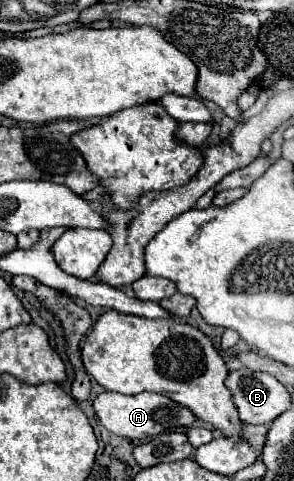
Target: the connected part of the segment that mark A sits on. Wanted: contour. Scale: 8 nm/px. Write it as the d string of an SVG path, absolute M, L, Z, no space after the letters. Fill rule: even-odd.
M102 392L94 400L94 412L112 434L132 438L132 440L144 440L170 428L192 426L198 420L186 406L170 400L164 394L154 394L154 392L140 392L136 396L124 396L118 392Z

